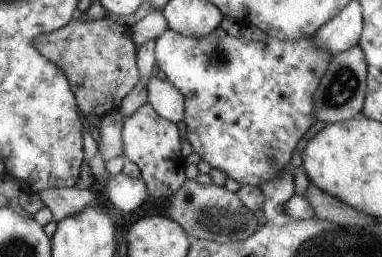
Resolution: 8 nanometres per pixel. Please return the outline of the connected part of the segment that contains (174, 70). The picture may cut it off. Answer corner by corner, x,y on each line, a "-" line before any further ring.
167,28
154,40
154,59
160,75
183,95
184,113
182,121
185,124
186,133
184,136
186,141
191,145
192,151
196,152
201,160
207,162
211,169
222,170
227,178
235,180
239,186
259,187
262,183
277,177
278,173
288,166
288,162
296,154
303,134
317,121
314,114
313,96
328,68
330,57
331,55
326,50
319,49
312,42
312,36
297,40
285,39
284,41
267,37
265,43
263,43
252,42
243,37
232,37
227,33
223,36
211,33
206,34
205,37
193,38

